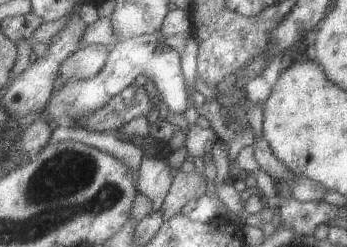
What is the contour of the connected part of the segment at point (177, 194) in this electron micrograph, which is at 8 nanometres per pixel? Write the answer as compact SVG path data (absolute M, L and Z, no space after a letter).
M200 169L190 173L179 172L173 181L165 204L161 207L165 222L183 212L191 199L198 199L207 194L208 178Z

